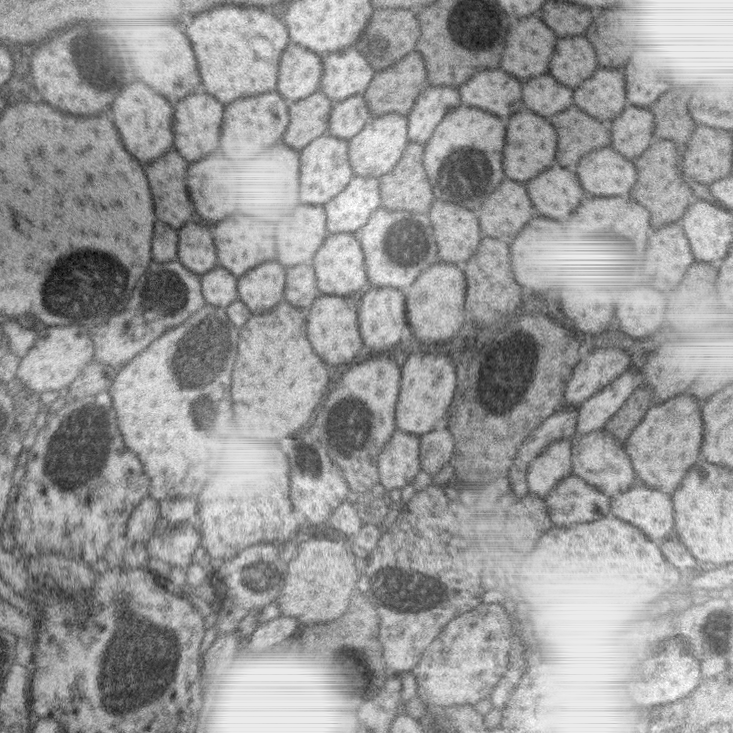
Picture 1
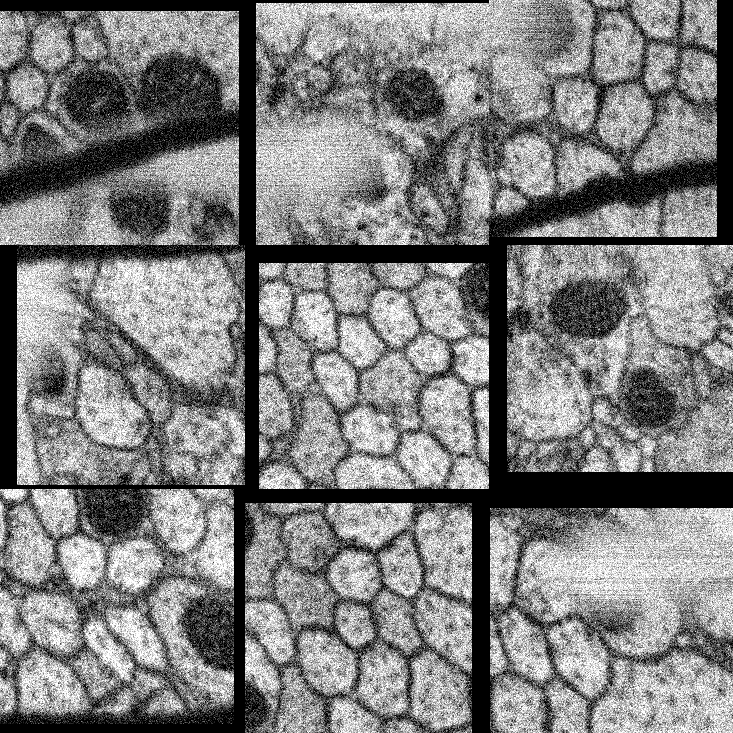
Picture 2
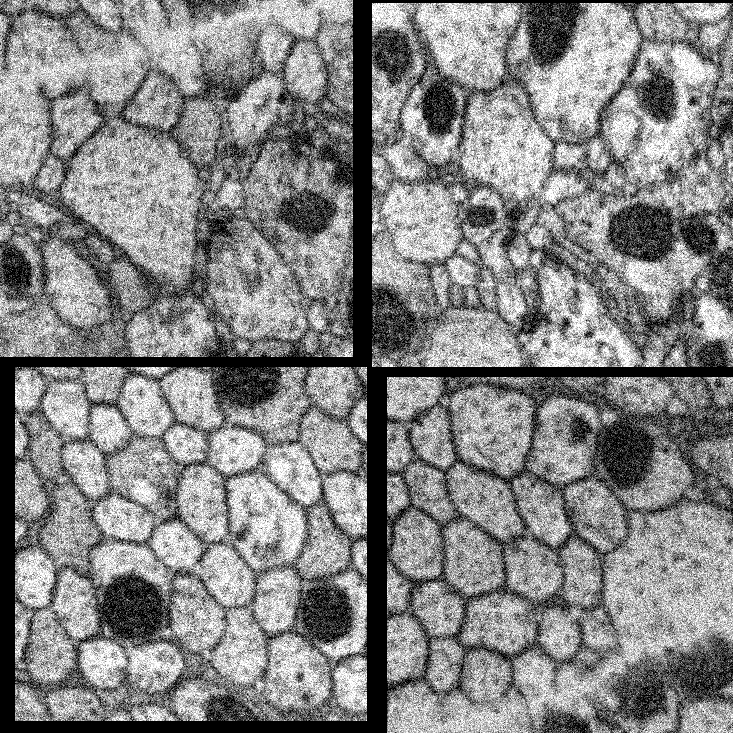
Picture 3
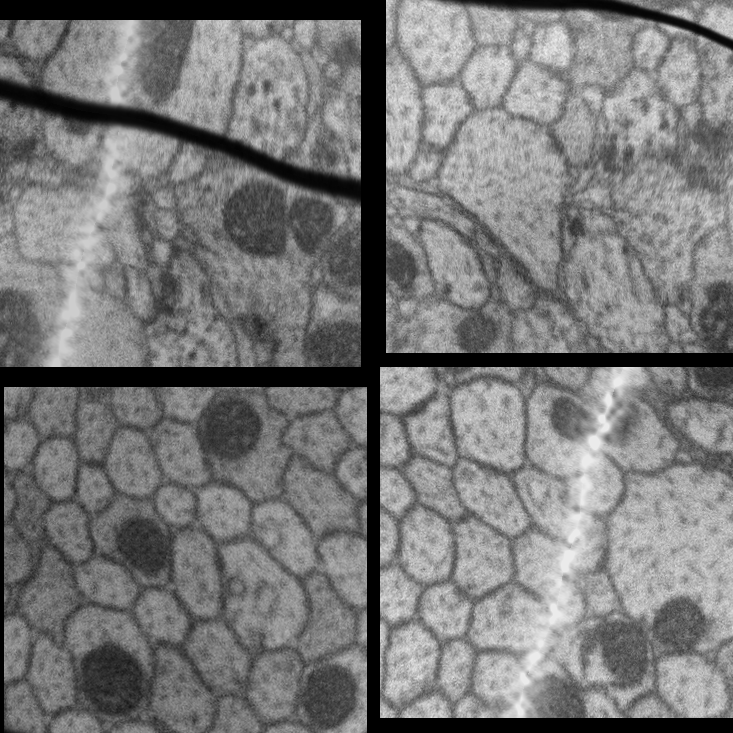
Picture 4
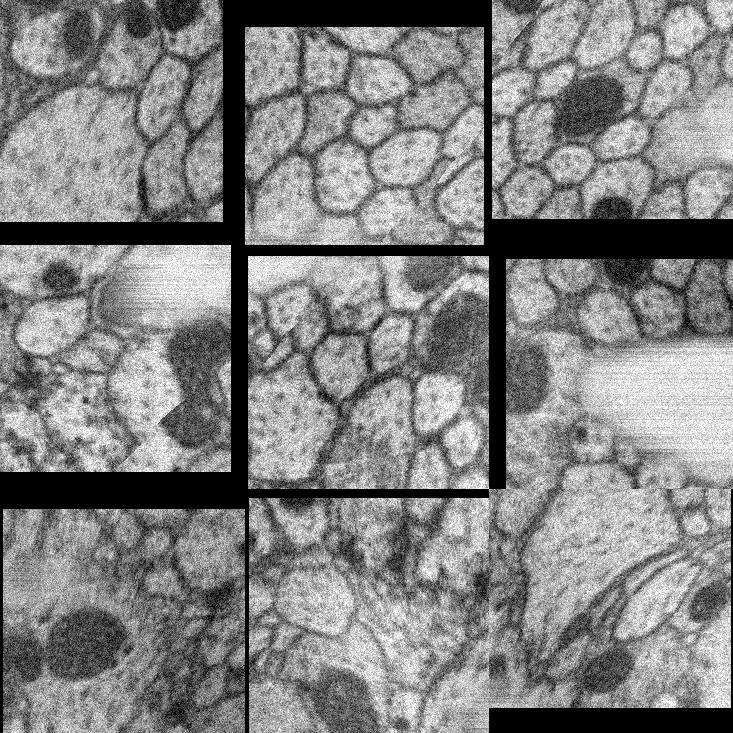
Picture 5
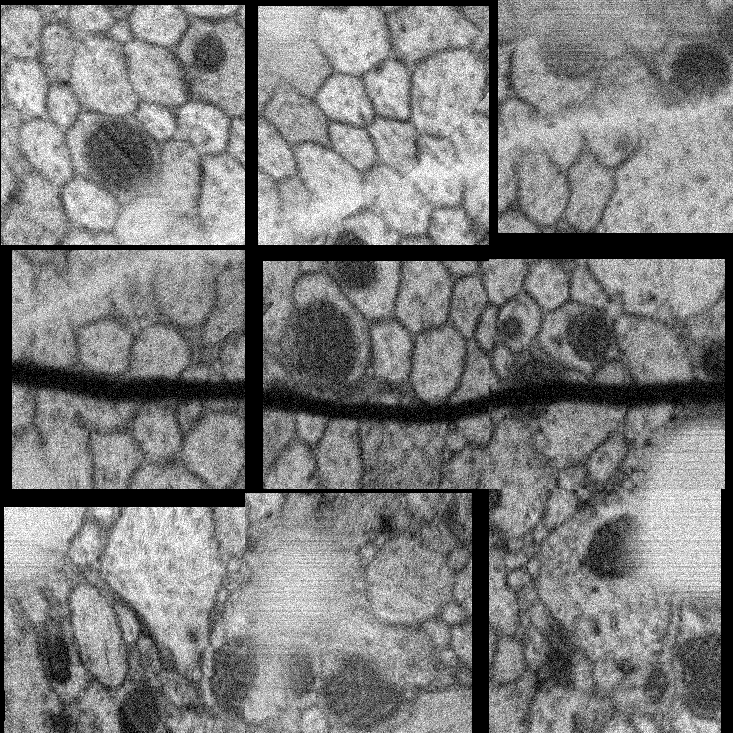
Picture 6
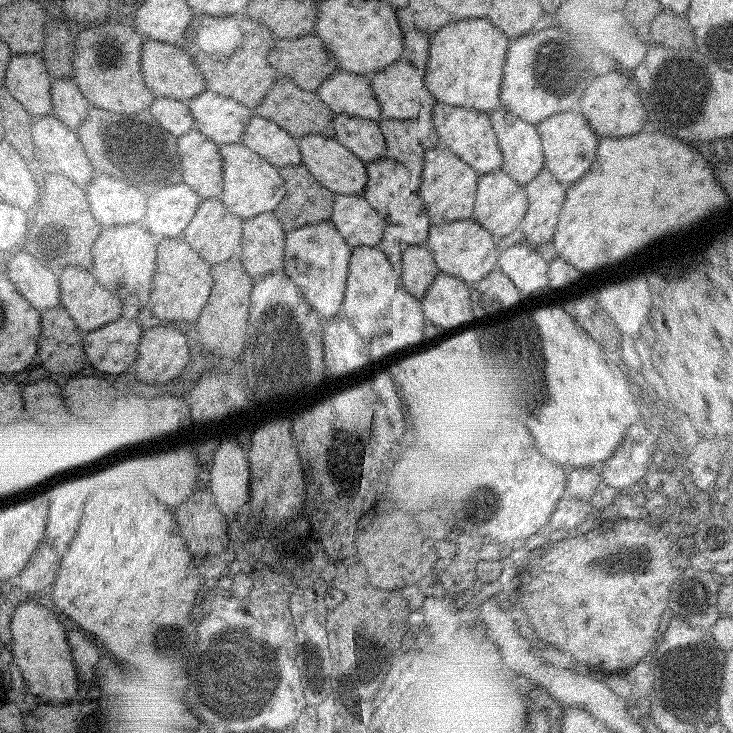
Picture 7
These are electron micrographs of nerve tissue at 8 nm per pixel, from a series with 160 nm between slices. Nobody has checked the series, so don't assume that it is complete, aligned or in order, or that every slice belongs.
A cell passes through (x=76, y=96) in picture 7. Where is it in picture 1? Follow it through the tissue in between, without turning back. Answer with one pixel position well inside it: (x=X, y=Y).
(x=602, y=95)

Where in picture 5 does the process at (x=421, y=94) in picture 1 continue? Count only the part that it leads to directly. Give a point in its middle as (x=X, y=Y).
(x=473, y=127)

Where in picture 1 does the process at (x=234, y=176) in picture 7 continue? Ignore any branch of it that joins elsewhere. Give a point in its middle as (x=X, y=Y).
(x=461, y=159)

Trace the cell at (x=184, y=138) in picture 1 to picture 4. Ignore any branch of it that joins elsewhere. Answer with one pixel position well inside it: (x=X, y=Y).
(x=545, y=498)

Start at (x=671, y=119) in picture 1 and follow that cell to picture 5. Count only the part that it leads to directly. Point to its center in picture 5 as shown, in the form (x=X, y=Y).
(x=703, y=60)

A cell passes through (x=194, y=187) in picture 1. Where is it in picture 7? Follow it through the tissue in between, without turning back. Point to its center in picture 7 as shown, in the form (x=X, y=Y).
(x=500, y=205)

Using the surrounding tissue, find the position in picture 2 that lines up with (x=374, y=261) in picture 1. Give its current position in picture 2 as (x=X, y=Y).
(x=587, y=48)

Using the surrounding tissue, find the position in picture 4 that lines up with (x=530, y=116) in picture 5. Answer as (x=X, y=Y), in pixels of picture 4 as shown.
(x=200, y=547)

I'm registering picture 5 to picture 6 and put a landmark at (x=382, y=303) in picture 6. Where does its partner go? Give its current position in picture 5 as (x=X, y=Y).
(x=408, y=298)

